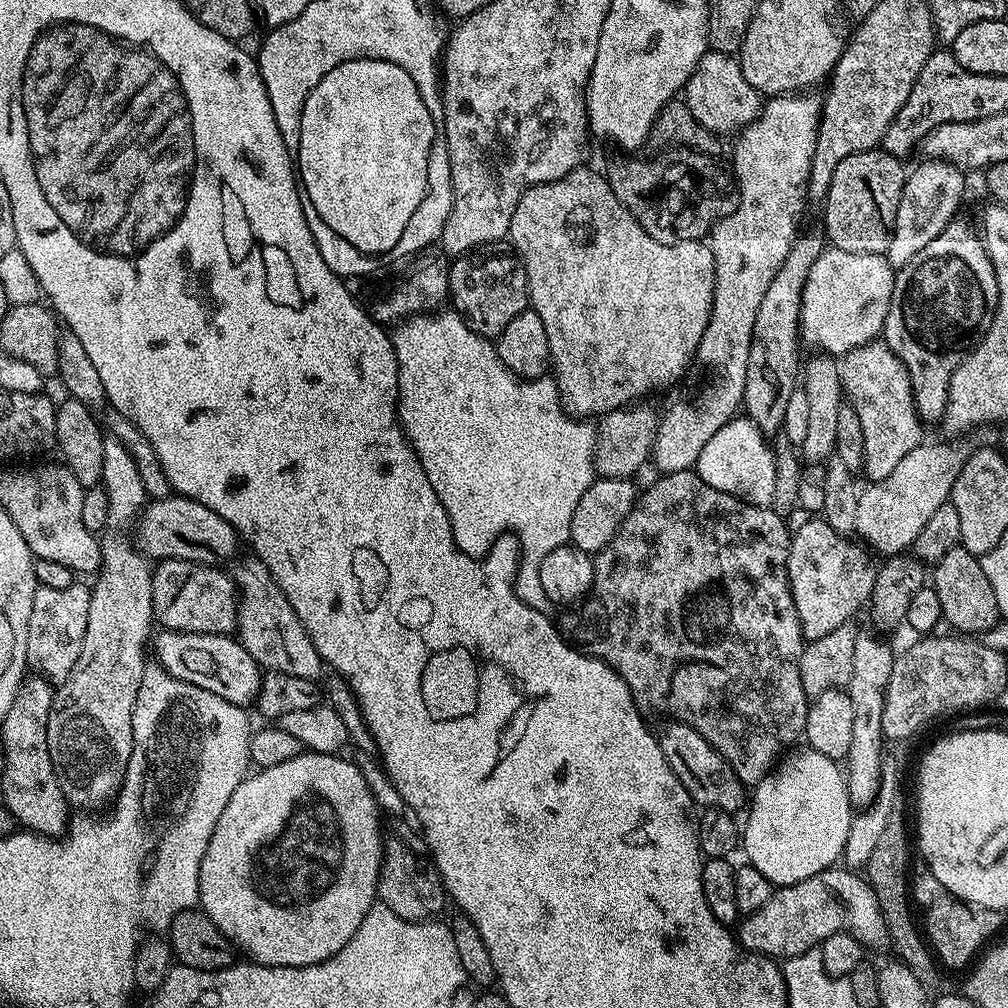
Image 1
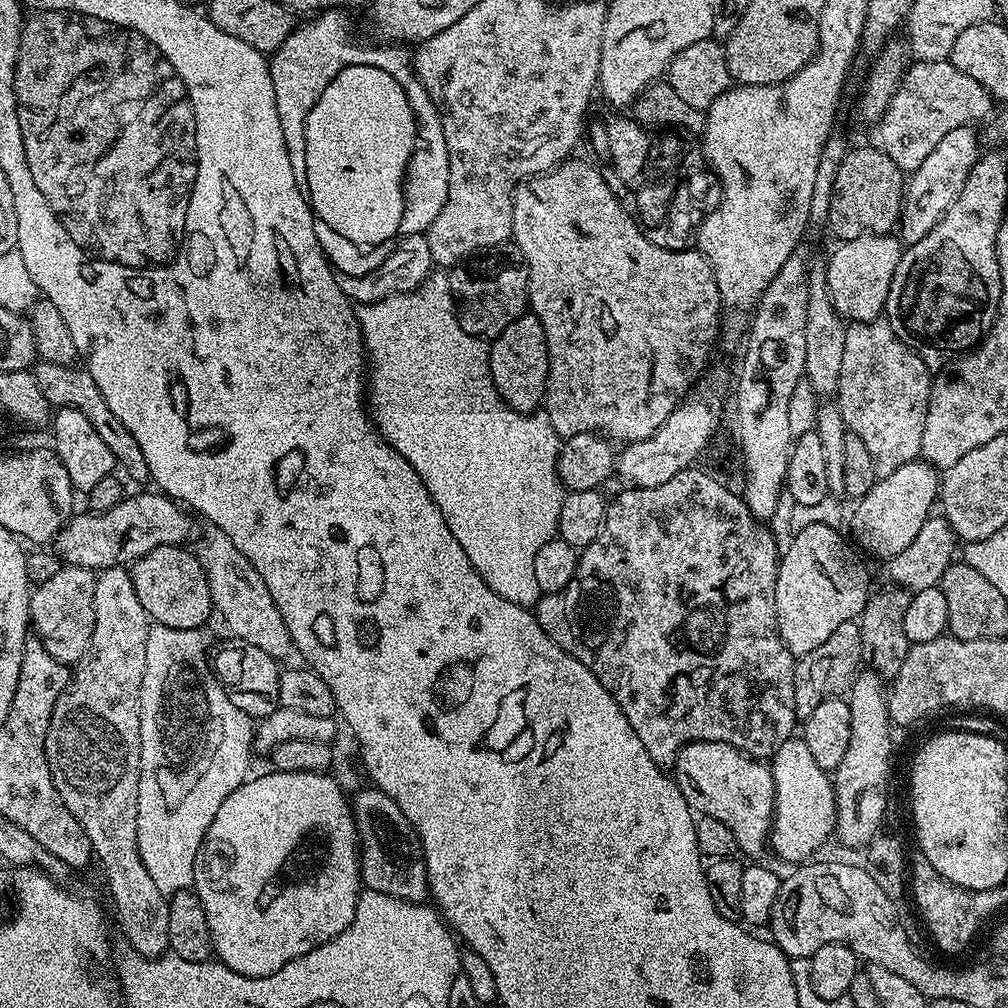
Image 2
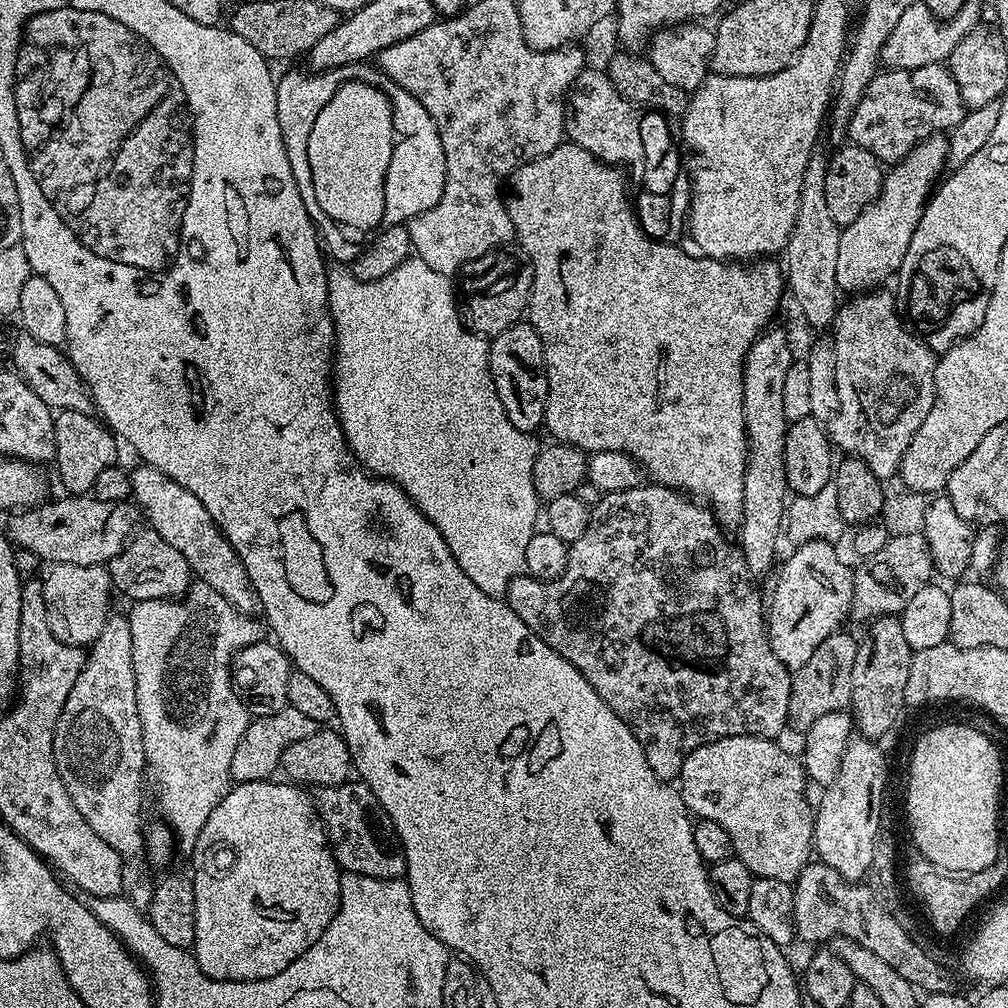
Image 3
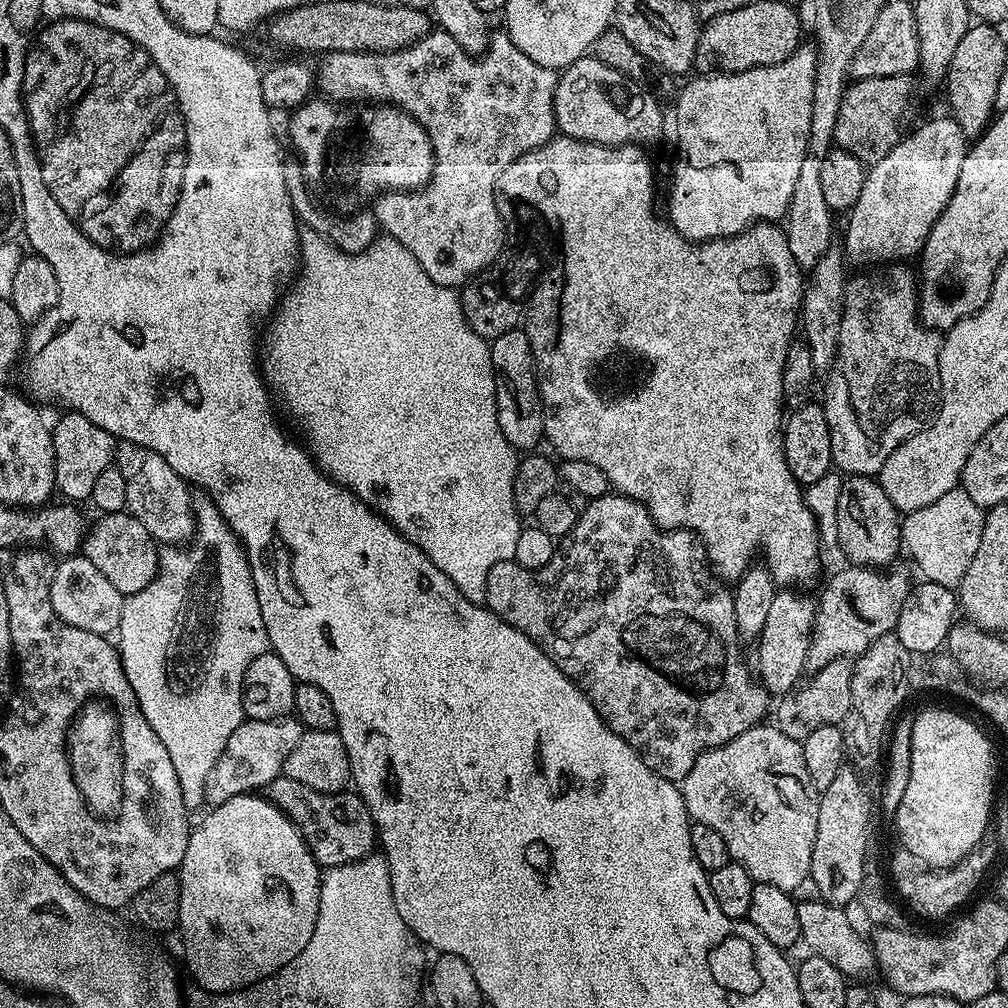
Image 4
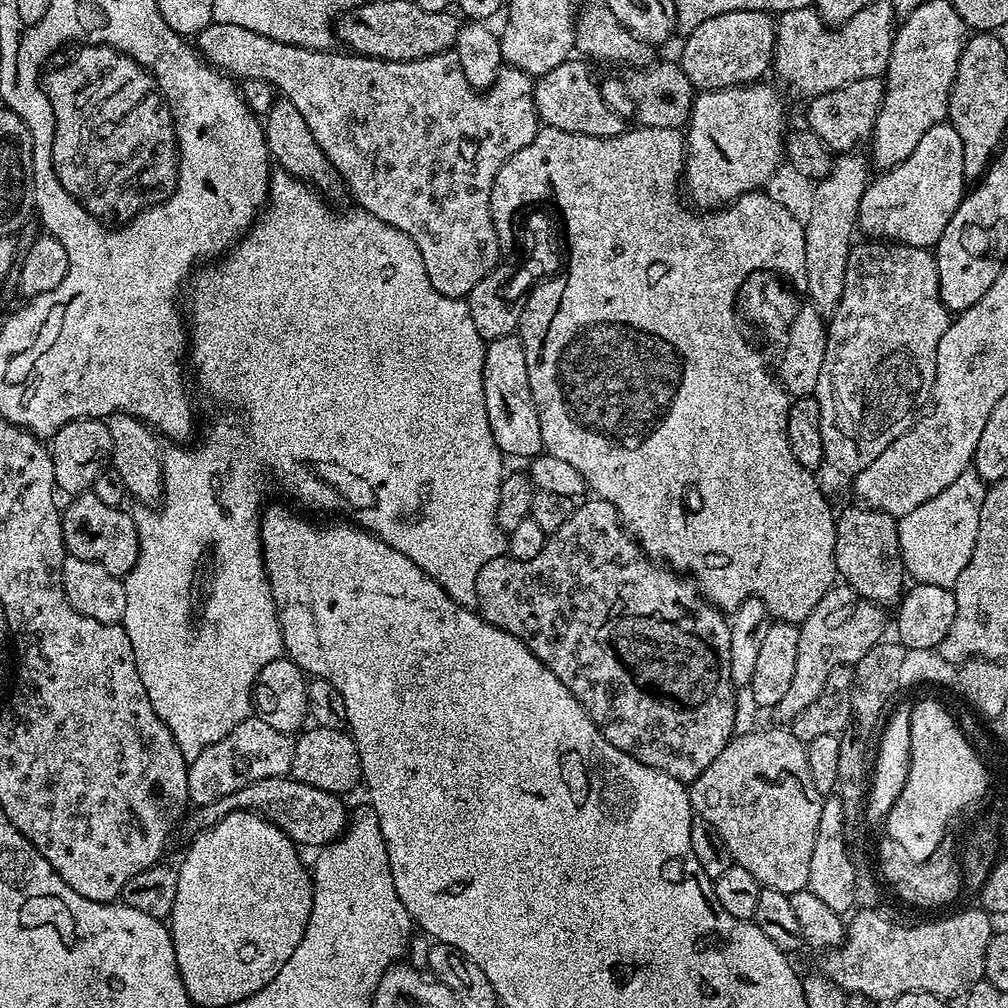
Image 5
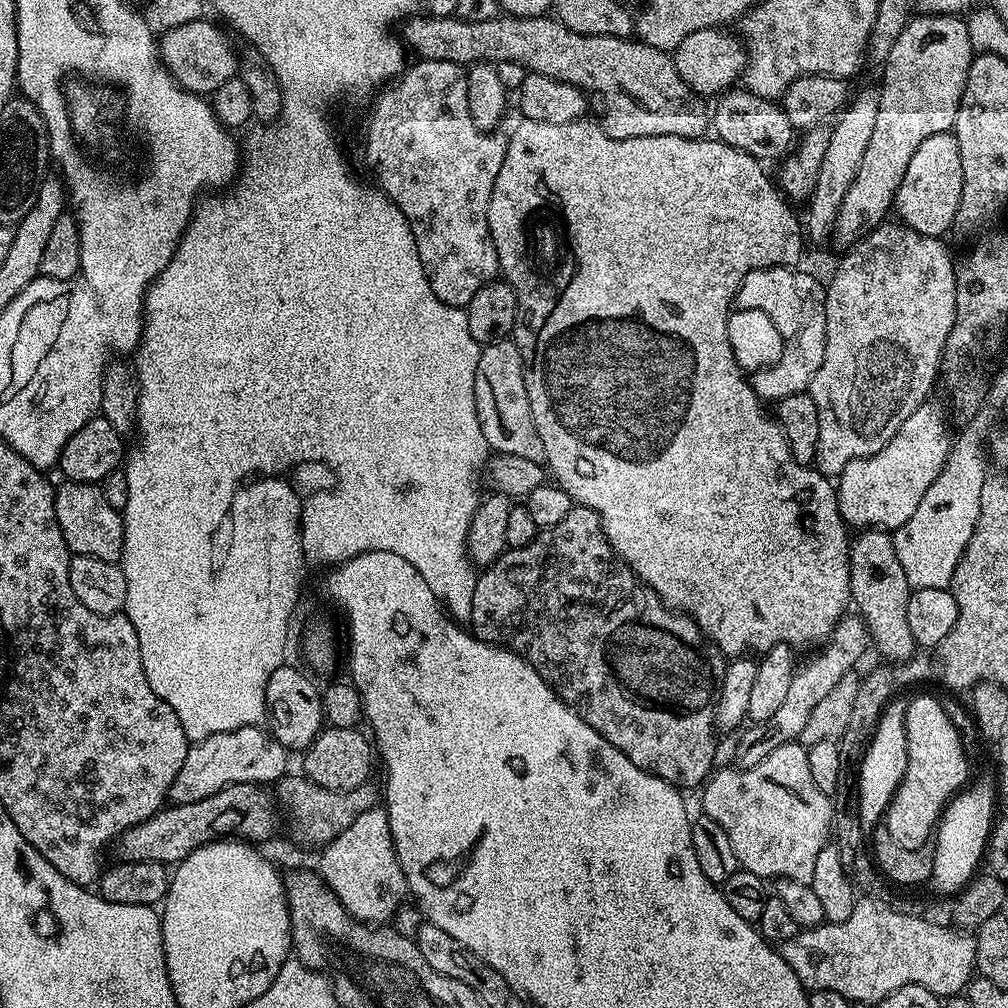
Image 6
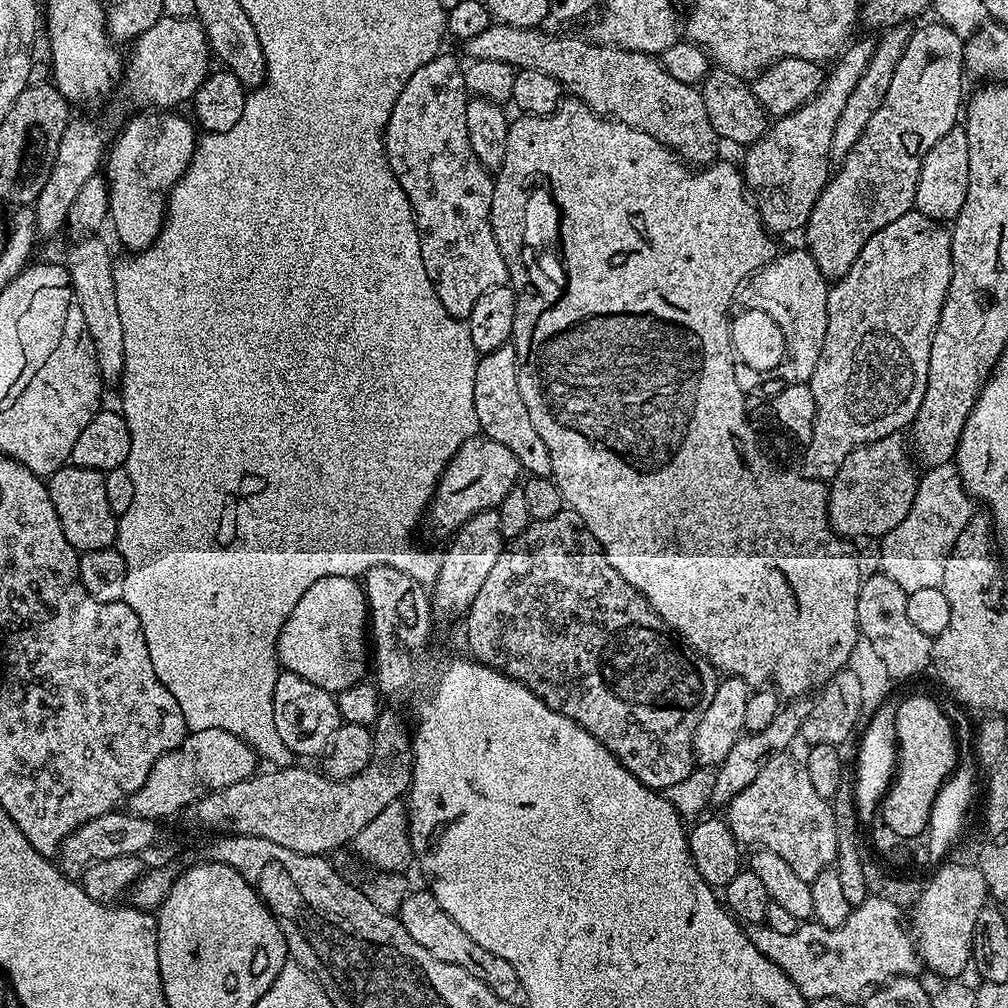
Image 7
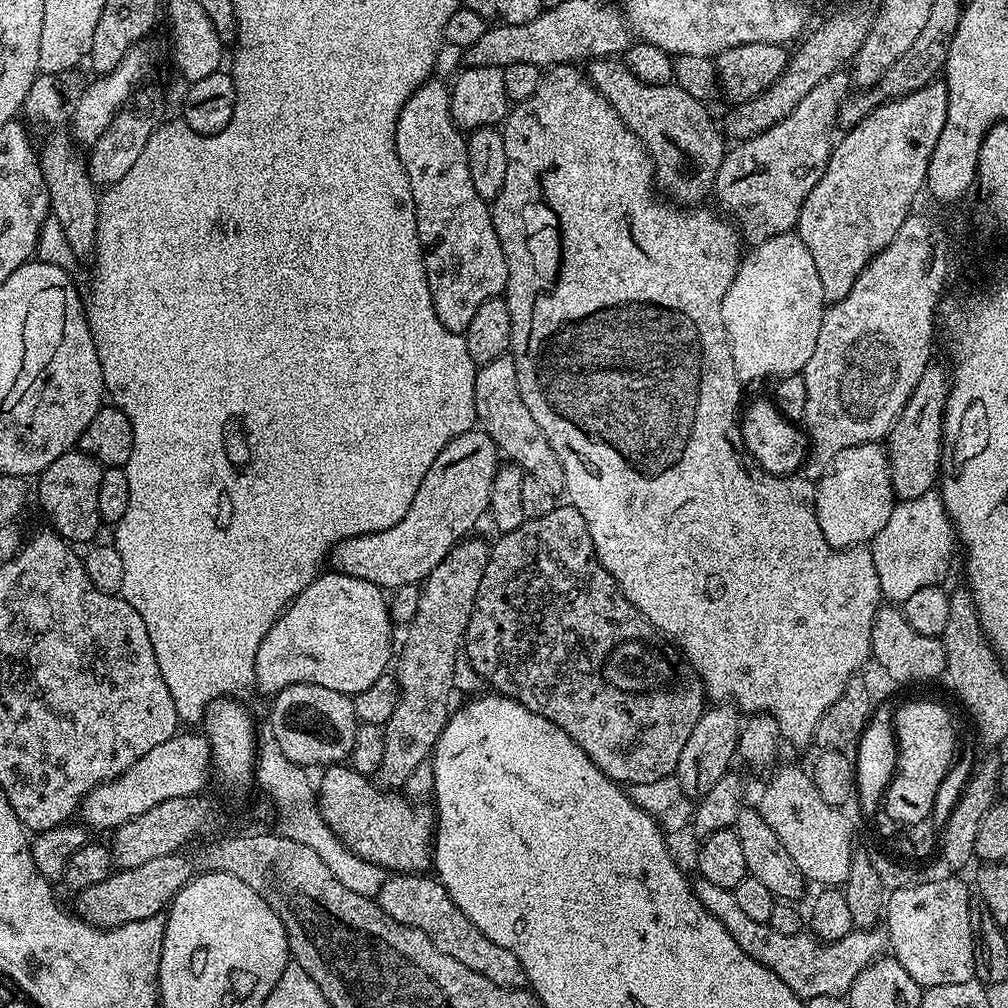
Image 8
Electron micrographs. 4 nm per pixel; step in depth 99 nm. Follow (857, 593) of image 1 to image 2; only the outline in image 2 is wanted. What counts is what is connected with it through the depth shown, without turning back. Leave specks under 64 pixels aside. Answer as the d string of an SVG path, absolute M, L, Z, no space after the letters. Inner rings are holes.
M808 524L795 533L790 550L780 557L774 586L776 625L793 657L822 646L842 622L856 620L866 606L870 595L868 568L860 561L861 553L847 542L828 524Z

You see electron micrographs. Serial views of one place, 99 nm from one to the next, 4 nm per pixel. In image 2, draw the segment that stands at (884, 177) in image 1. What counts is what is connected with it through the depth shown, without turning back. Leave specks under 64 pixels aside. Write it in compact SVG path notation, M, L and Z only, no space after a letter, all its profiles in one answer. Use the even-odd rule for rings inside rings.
M871 146L864 148L853 147L842 158L842 166L838 166L838 178L834 178L834 190L830 198L830 210L826 221L827 227L832 227L832 232L837 241L853 240L859 236L883 236L891 233L897 227L900 218L900 203L904 200L906 187L905 173L901 172L886 154Z

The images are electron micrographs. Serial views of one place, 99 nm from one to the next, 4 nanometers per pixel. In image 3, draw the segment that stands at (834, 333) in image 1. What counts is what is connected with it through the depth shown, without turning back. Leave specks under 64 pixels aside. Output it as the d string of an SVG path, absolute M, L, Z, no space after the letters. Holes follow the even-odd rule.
M933 134L914 146L906 158L887 169L876 201L868 204L854 222L841 227L836 267L836 286L841 293L863 294L879 289L883 280L891 281L900 271L902 258L906 258L906 249L910 247L910 238L914 238L914 230L918 230L928 197L945 175L947 162L947 135Z

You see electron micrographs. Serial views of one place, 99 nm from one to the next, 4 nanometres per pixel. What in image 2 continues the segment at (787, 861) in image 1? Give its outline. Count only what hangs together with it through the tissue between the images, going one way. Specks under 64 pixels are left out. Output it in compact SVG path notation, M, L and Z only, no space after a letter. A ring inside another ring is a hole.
M793 738L782 742L782 746L778 746L778 750L770 758L770 767L772 777L774 778L774 786L776 787L776 811L772 813L772 831L770 833L770 848L771 851L776 851L784 860L789 860L789 865L796 866L801 862L807 861L809 858L815 857L816 852L828 840L828 835L831 837L836 830L836 795L832 789L833 777L829 773L822 770L822 766L818 766L818 762L814 762L814 757L810 754L810 749L807 748L803 738Z

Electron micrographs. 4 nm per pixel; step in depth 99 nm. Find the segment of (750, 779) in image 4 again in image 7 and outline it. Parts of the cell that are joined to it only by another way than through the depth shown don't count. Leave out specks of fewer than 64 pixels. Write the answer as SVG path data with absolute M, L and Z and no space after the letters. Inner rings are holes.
M781 754L770 758L766 766L762 766L762 771L758 773L758 778L742 790L742 794L735 796L726 805L726 819L734 838L739 840L741 845L756 844L757 849L765 848L774 854L778 854L798 874L798 878L812 881L822 874L822 870L833 867L836 863L836 851L838 850L838 838L835 836L834 814L829 801L814 790L814 785L810 783L810 774L803 763L800 764L792 757L792 754Z

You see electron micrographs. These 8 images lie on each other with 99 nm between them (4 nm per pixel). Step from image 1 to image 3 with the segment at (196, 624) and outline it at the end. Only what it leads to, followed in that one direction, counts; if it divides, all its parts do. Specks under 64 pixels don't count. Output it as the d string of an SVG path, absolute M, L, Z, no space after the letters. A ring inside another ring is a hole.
M140 530L122 551L109 560L107 565L109 576L112 578L112 587L117 593L129 596L129 601L137 600L167 600L185 591L193 583L194 573L188 567L186 558L166 542L157 532Z

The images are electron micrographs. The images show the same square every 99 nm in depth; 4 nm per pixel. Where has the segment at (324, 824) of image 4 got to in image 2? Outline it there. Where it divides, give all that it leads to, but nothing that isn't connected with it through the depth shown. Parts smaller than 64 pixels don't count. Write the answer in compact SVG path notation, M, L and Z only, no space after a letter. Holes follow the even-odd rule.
M367 786L355 797L351 797L352 815L356 817L356 839L360 854L360 878L364 888L378 890L378 894L390 894L399 900L408 900L411 904L422 904L429 899L428 875L424 865L424 851L420 848L420 840L416 836L416 829L398 810L398 802L390 798L375 786Z

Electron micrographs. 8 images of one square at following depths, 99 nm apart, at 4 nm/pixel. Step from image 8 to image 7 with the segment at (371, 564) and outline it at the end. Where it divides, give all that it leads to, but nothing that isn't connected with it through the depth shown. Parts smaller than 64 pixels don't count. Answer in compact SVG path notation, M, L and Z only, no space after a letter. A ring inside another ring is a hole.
M480 434L472 436L462 442L462 446L458 446L458 454L450 458L440 475L436 491L432 494L432 502L428 505L427 519L432 519L433 526L441 528L445 534L451 534L474 514L491 508L499 509L502 498L506 498L506 494L517 487L521 476L518 458L514 458L514 454L510 454L502 442L494 442Z

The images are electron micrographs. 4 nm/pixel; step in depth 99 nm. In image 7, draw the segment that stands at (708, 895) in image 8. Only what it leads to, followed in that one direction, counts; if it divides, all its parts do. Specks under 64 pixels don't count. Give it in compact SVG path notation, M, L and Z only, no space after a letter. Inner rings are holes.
M871 894L855 905L846 922L837 928L804 922L794 934L777 934L768 924L762 923L749 924L746 931L750 942L800 988L809 1002L833 996L856 1006L872 989L896 976L915 973L918 967L917 947L906 923L905 909Z

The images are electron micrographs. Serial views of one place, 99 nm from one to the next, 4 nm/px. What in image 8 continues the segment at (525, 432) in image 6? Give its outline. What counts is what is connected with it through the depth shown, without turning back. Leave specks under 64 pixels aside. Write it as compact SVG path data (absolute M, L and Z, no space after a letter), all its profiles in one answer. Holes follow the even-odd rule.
M511 354L499 356L494 358L494 362L486 362L477 367L474 378L474 406L479 427L511 463L520 465L527 475L546 485L551 492L564 492L564 467L560 455L552 449L538 422L534 422L534 414L526 410L522 394L518 394L518 374Z

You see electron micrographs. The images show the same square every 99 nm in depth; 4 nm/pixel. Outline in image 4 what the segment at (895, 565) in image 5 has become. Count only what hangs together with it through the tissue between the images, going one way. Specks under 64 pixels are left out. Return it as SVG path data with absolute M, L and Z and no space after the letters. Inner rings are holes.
M848 476L845 481L836 496L836 540L853 565L887 569L887 564L902 552L901 513L886 498L879 479Z

